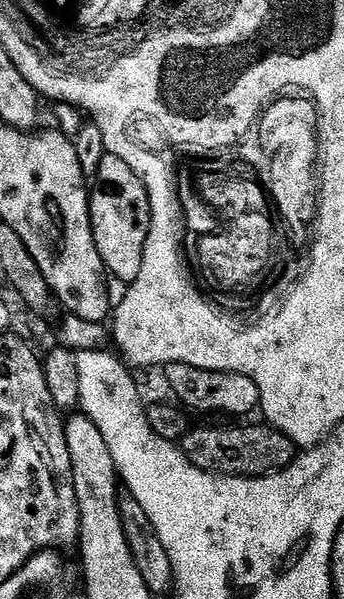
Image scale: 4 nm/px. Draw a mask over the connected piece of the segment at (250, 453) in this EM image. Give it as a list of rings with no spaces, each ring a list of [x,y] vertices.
[[[261,424],[238,425],[235,429],[221,429],[218,425],[194,427],[182,438],[180,445],[194,464],[223,477],[263,477],[278,473],[294,462],[295,443],[273,425]]]

